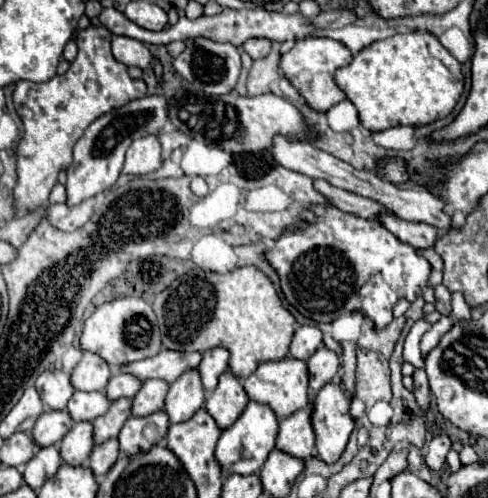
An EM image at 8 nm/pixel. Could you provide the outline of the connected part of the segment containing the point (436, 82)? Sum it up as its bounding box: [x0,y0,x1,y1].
[335,33,463,131]

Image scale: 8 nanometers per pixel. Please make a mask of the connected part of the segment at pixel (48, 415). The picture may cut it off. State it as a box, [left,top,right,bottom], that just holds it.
[33,411,73,447]

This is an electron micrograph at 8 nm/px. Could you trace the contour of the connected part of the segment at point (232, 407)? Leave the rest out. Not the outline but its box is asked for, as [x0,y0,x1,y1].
[205,371,249,431]

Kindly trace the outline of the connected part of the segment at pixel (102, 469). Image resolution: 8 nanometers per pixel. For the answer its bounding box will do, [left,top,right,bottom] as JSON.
[89,439,119,475]

